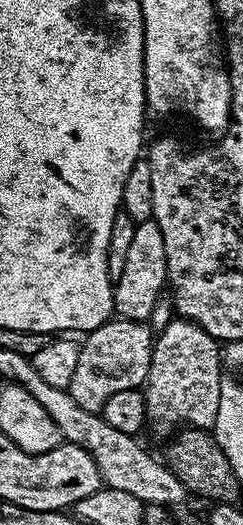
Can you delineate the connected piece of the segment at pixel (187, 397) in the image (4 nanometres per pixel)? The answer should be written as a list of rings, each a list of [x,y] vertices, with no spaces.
[[[174,319],[164,330],[157,333],[151,346],[151,366],[142,390],[147,401],[147,415],[159,425],[175,425],[200,431],[211,431],[219,417],[219,404],[223,401],[223,369],[219,366],[220,342],[210,337],[197,323]]]

